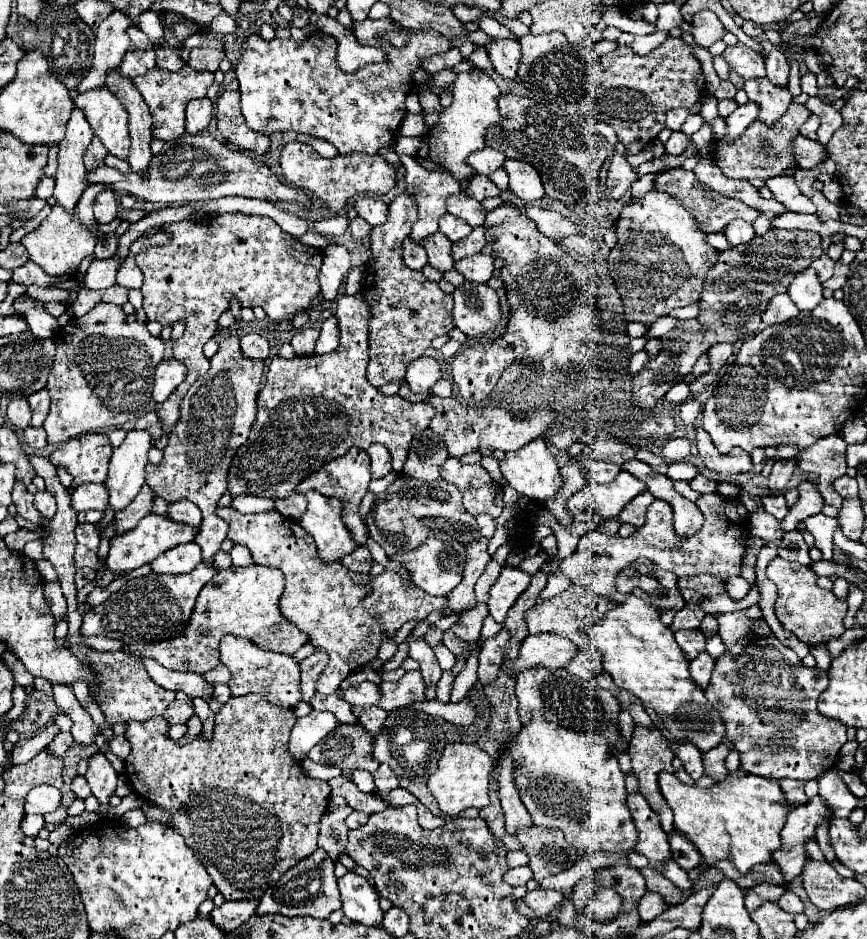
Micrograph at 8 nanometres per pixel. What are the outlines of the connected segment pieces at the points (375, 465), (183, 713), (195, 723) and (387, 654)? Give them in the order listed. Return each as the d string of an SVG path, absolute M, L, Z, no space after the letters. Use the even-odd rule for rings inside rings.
M372 445L366 453L370 455L370 461L372 461L372 479L386 477L386 475L392 471L390 453L386 451L386 447L382 447L382 445Z
M172 701L162 717L168 721L168 725L186 725L188 719L194 715L190 701Z
M194 715L192 721L188 723L188 731L186 731L186 735L184 735L182 739L178 739L178 743L190 743L190 739L194 739L200 731L202 731L202 723L200 723L200 719Z
M385 638L378 652L378 658L382 663L394 656L398 649L397 644L392 639Z

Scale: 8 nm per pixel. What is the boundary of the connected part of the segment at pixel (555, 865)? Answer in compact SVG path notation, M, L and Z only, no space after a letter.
M524 827L516 837L522 841L524 851L530 857L528 867L534 871L534 879L538 883L554 873L568 869L568 863L572 867L580 859L578 851L572 845L568 853L568 841L560 829Z

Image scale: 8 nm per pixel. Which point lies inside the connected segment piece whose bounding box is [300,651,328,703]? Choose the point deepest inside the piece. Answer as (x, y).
(310, 669)

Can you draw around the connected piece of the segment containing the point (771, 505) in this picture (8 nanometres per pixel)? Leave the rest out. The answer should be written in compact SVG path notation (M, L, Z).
M774 493L774 495L764 495L760 497L762 499L762 505L764 509L774 515L778 521L782 521L786 517L786 501L784 501L784 495L782 493Z

